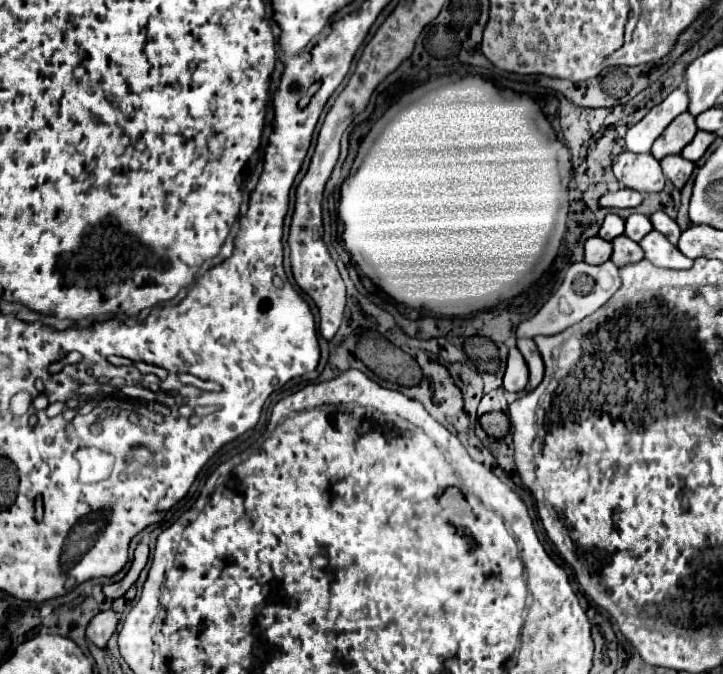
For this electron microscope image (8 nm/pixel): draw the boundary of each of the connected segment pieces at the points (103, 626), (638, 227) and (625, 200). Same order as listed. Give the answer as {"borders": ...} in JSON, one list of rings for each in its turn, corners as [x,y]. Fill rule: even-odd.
{"borders":[[[[112,609],[98,613],[98,615],[90,621],[90,625],[88,625],[88,629],[86,629],[86,639],[88,639],[90,643],[94,643],[96,647],[104,649],[106,643],[108,643],[108,639],[110,639],[112,633],[116,631],[118,617],[120,617],[120,615],[118,615],[116,611],[112,611]]],[[[632,213],[628,219],[626,219],[626,231],[624,235],[630,237],[632,241],[640,243],[644,235],[648,235],[652,231],[652,223],[646,215],[640,215],[640,213]]],[[[622,189],[616,193],[606,193],[600,199],[600,207],[612,207],[612,209],[626,209],[626,207],[638,207],[642,203],[642,195],[632,189]]]]}

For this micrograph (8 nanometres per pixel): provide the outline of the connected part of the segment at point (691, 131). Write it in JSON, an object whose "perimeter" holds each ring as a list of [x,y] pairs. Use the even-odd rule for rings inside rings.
{"perimeter":[[[688,111],[678,115],[652,145],[652,155],[660,161],[662,157],[682,153],[682,149],[694,139],[696,131],[698,127],[694,123],[694,117]]]}

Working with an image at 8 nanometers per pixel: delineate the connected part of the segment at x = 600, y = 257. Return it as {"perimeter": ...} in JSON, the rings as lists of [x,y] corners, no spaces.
{"perimeter":[[[590,237],[586,241],[586,247],[584,247],[584,261],[590,263],[590,265],[600,265],[600,263],[606,263],[612,255],[612,243],[600,239],[600,237]]]}

